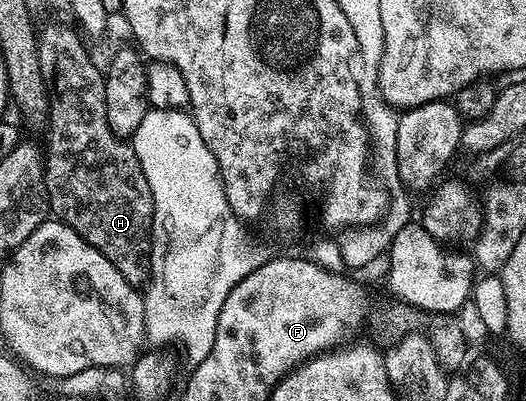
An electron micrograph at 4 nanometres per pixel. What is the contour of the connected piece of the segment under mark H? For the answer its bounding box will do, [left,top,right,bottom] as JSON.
[37,26,153,285]

